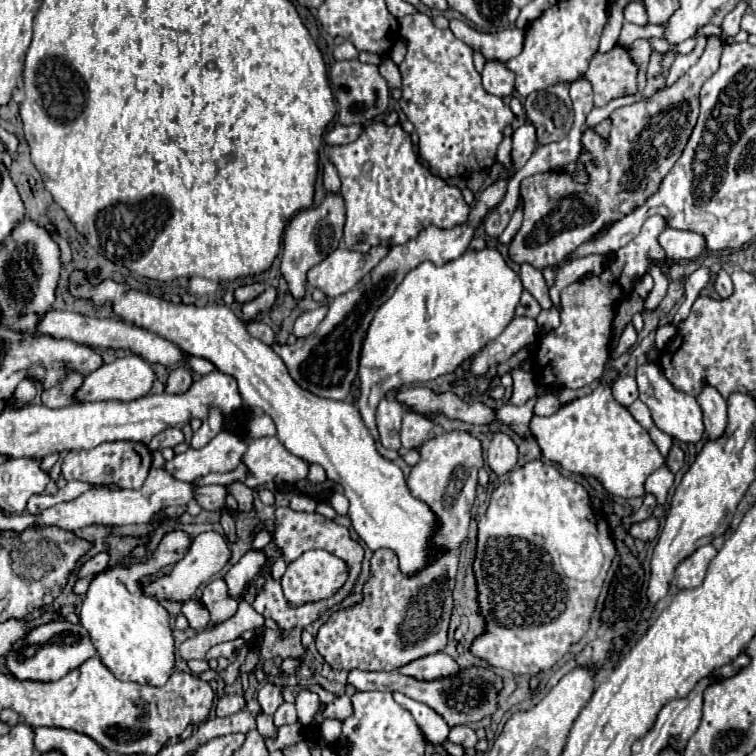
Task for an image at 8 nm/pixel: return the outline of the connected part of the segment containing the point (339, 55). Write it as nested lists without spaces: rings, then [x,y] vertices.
[[[342,42],[340,46],[334,48],[334,58],[336,60],[352,60],[352,58],[358,58],[358,50],[350,42]]]

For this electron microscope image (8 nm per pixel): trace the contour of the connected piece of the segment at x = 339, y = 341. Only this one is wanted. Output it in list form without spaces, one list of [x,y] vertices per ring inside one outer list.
[[[500,176],[498,182],[494,182],[480,194],[474,210],[470,212],[470,220],[464,226],[456,226],[452,230],[440,230],[436,226],[426,226],[424,230],[420,230],[420,234],[416,238],[408,240],[406,244],[392,246],[390,252],[380,260],[380,264],[376,268],[372,268],[372,272],[366,274],[354,286],[354,290],[332,300],[330,310],[328,310],[326,318],[318,324],[316,332],[312,332],[306,338],[298,338],[296,344],[274,342],[272,350],[282,358],[290,376],[294,378],[294,382],[306,384],[306,390],[320,398],[346,400],[352,394],[354,380],[358,380],[358,376],[356,376],[358,374],[358,354],[360,354],[360,346],[364,340],[364,332],[366,332],[376,308],[380,304],[384,304],[392,296],[392,292],[396,290],[400,280],[404,280],[404,276],[412,268],[422,264],[424,260],[430,260],[436,266],[442,266],[446,262],[460,258],[468,250],[468,244],[474,236],[476,226],[484,220],[486,212],[504,198],[504,194],[506,194],[506,180],[504,180],[504,176]]]

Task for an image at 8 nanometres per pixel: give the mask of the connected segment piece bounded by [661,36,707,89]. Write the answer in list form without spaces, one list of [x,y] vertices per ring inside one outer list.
[[[700,36],[697,38],[696,46],[690,54],[680,54],[676,55],[676,60],[674,60],[668,78],[665,85],[661,88],[668,88],[672,86],[685,72],[701,57],[707,44],[707,37]]]

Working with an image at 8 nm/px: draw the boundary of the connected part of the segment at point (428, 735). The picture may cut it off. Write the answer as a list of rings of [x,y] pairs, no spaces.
[[[394,692],[392,696],[400,706],[404,706],[406,710],[412,712],[412,716],[416,718],[416,722],[418,722],[418,726],[420,726],[420,730],[428,742],[436,744],[448,736],[450,728],[448,728],[446,720],[440,714],[432,712],[432,708],[428,708],[426,704],[420,704],[420,702],[416,702],[416,700],[400,694],[400,692]]]

